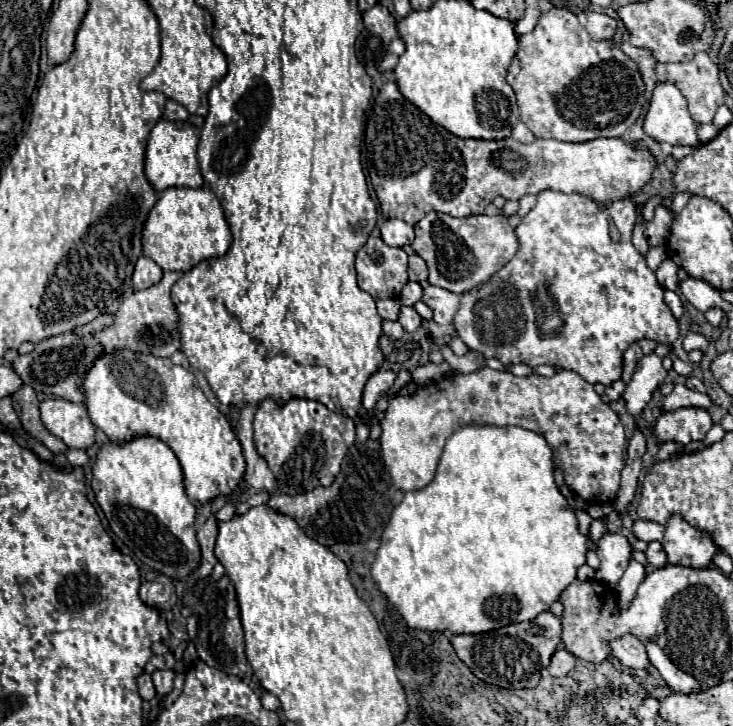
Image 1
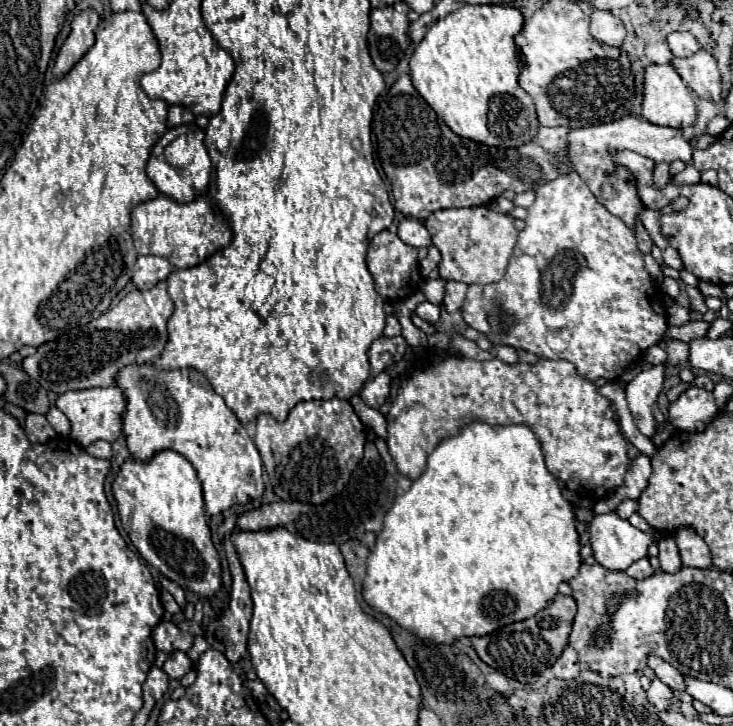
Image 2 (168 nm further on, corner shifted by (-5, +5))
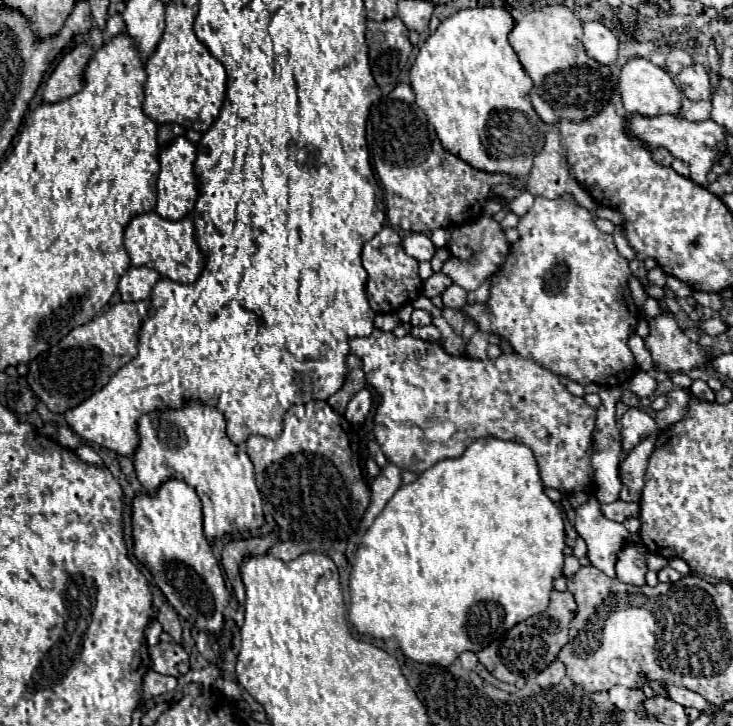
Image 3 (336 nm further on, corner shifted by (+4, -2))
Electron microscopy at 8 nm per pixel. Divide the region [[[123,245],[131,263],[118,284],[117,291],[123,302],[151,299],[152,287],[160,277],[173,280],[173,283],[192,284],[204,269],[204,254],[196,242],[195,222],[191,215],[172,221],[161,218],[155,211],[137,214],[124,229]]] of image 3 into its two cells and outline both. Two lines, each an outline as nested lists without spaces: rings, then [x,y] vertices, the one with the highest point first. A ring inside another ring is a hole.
[[[155,211],[137,214],[124,229],[123,245],[131,267],[148,266],[173,283],[192,284],[204,269],[204,254],[196,242],[195,222],[191,215],[172,221],[161,218]]]
[[[148,266],[131,267],[122,275],[118,293],[123,302],[138,302],[151,299],[152,287],[160,280],[160,274]]]

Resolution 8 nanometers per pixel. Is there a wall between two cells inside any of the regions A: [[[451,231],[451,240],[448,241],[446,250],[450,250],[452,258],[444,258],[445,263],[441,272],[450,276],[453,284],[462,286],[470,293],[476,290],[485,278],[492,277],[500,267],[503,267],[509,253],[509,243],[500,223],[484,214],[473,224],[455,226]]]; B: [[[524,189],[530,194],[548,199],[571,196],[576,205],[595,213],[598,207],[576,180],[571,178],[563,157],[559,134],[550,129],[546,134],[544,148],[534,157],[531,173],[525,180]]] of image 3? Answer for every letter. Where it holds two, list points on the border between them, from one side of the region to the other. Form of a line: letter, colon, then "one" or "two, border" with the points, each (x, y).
A: one
B: one

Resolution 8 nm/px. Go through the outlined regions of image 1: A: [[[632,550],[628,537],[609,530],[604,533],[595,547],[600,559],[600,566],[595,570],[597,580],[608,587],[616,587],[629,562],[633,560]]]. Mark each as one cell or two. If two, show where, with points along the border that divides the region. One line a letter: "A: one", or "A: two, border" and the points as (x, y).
A: one

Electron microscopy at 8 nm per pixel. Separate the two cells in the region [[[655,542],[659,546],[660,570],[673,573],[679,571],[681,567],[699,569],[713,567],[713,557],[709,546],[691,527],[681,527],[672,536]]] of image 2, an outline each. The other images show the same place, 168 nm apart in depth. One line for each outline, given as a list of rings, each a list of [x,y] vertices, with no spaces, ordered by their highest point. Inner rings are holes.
[[[691,527],[677,529],[672,537],[679,548],[684,567],[708,569],[713,567],[713,557],[709,546],[701,535]]]
[[[672,536],[661,538],[655,541],[658,547],[658,559],[661,562],[660,570],[667,573],[673,573],[679,571],[681,567],[684,567],[681,556],[679,554],[679,548]]]

